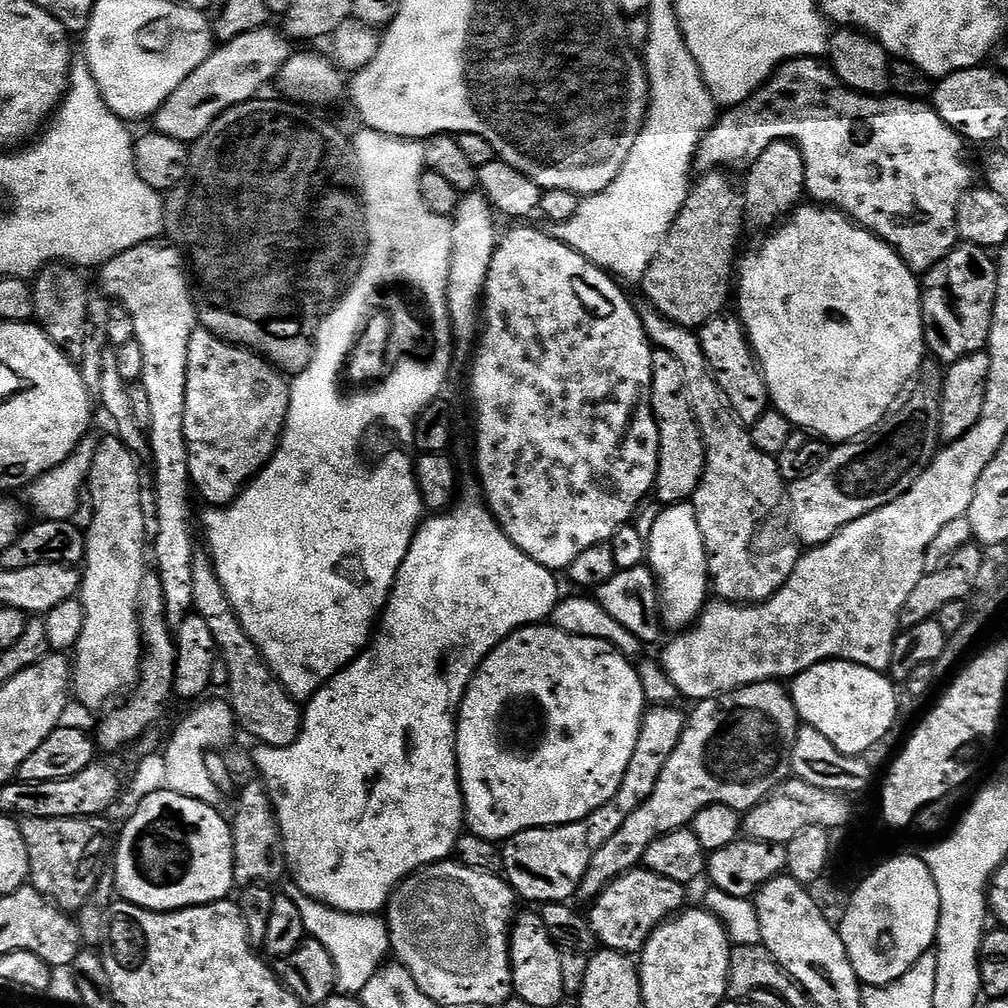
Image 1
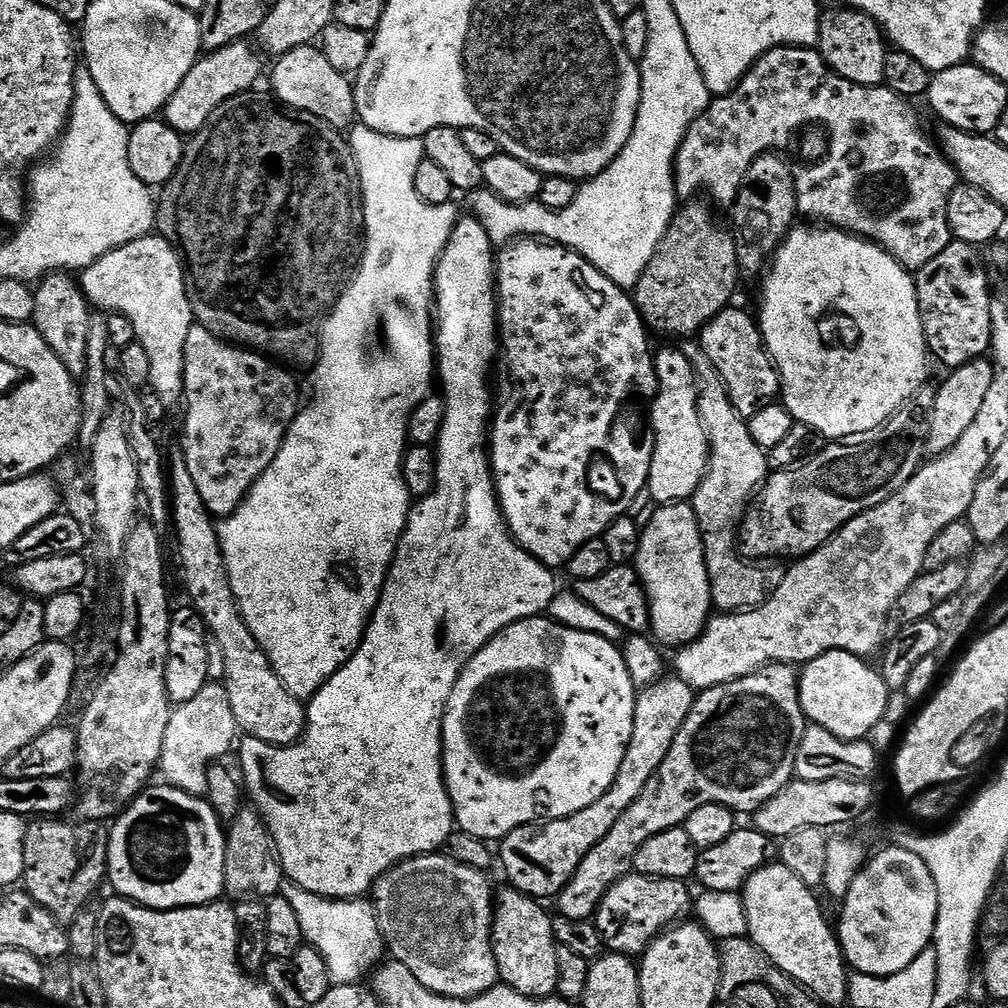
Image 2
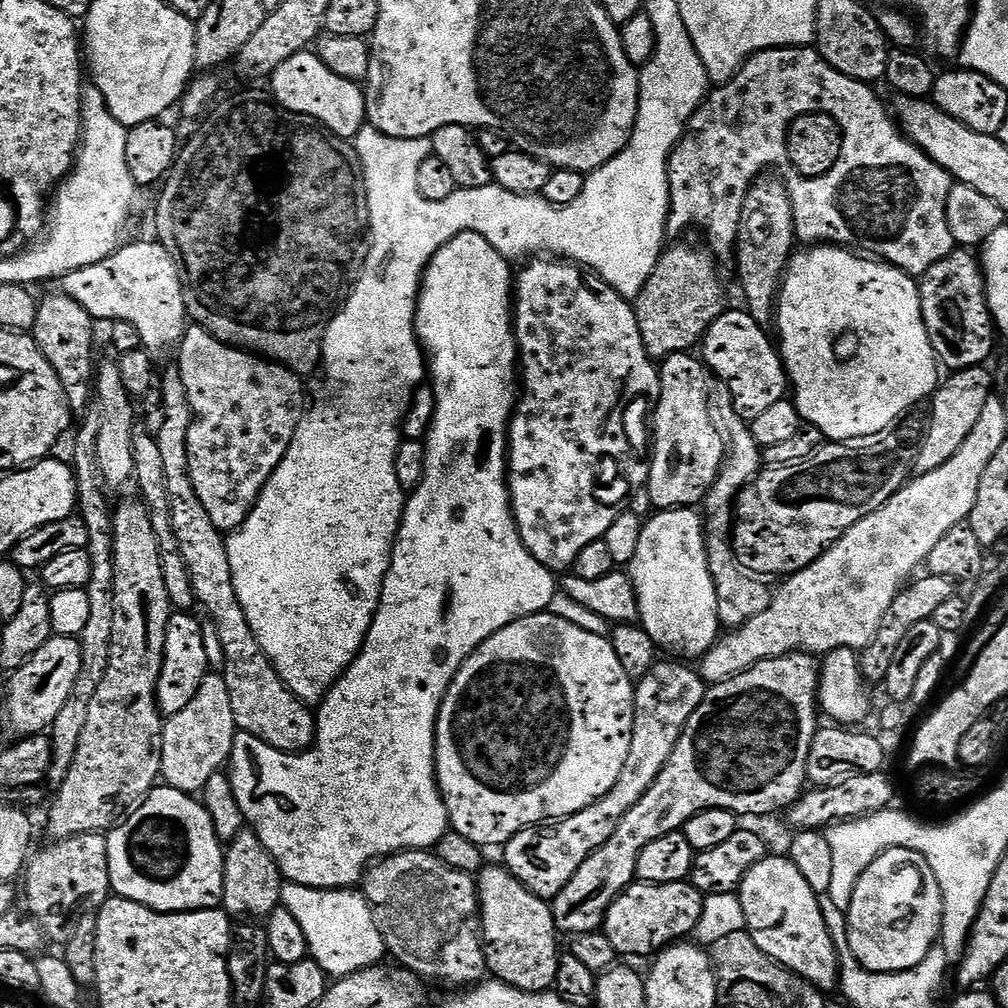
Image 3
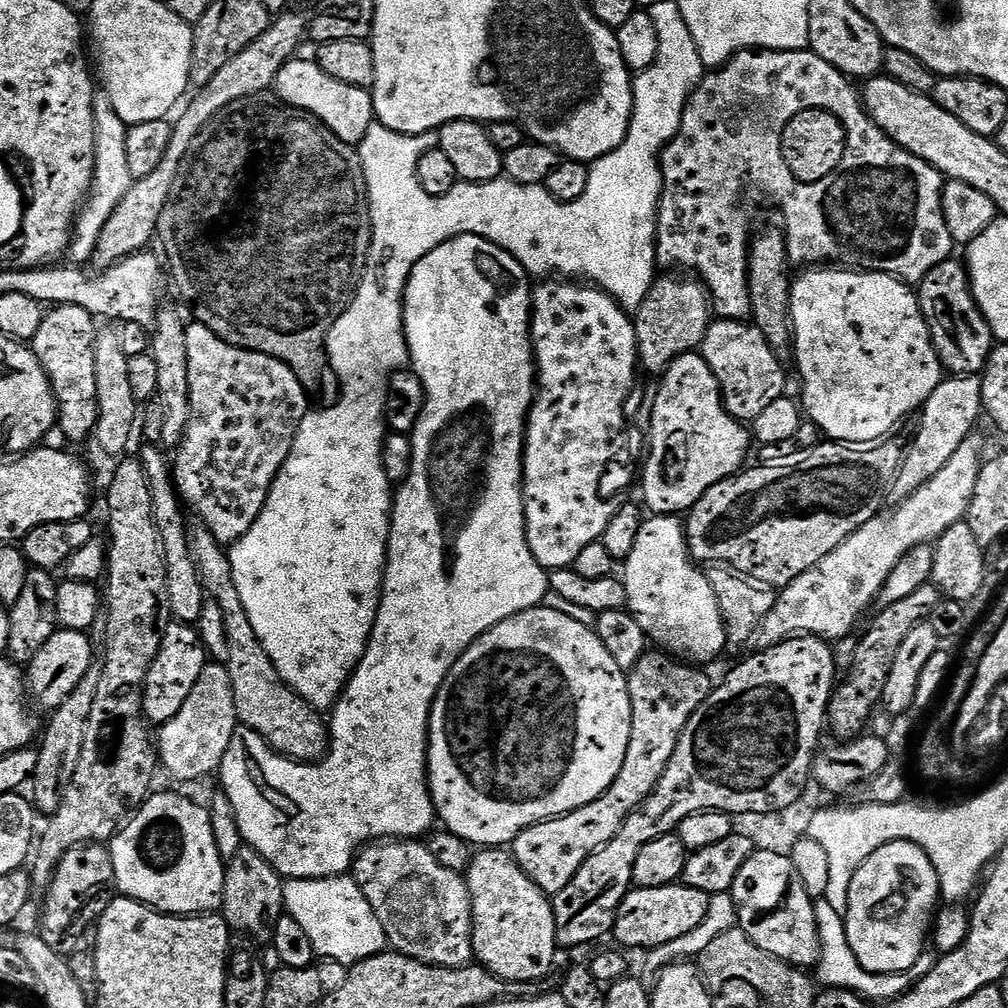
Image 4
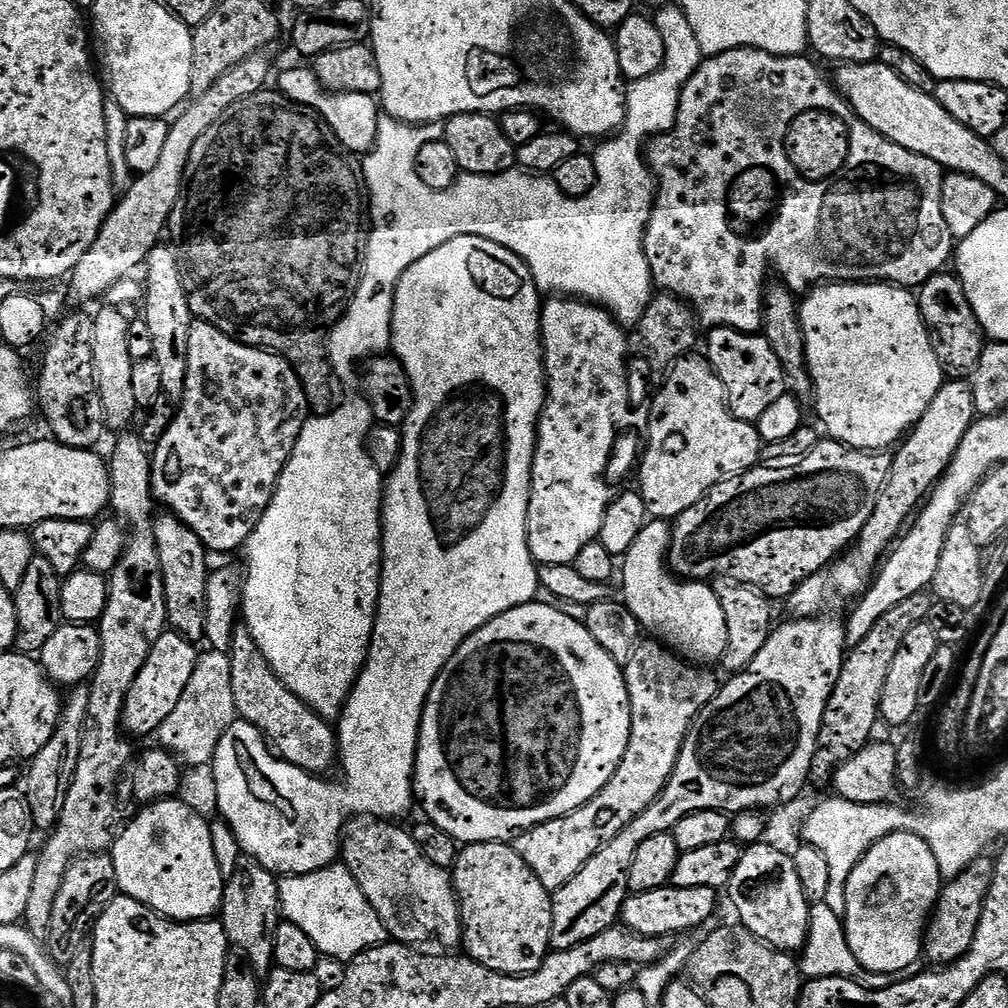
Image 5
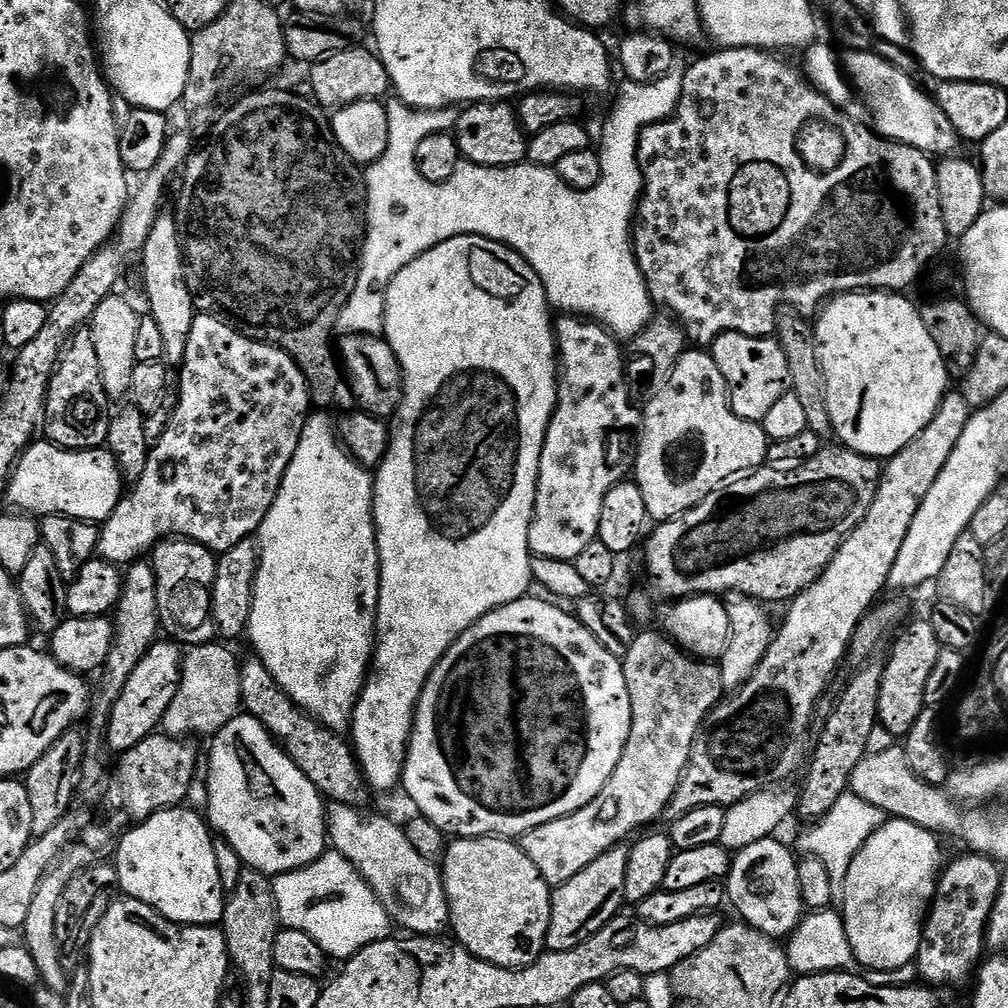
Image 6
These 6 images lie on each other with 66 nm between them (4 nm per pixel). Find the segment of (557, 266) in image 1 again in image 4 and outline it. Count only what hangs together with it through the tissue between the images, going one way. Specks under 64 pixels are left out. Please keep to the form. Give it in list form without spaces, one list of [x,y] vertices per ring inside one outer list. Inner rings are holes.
[[[548,278],[532,289],[532,351],[536,361],[538,387],[532,409],[528,411],[528,426],[524,429],[524,525],[534,558],[545,570],[551,570],[575,565],[578,554],[603,537],[614,511],[612,492],[622,491],[632,480],[632,459],[640,448],[640,440],[632,433],[632,424],[628,421],[628,403],[636,388],[636,368],[638,372],[636,326],[633,317],[603,288],[588,282],[573,282],[568,278]]]

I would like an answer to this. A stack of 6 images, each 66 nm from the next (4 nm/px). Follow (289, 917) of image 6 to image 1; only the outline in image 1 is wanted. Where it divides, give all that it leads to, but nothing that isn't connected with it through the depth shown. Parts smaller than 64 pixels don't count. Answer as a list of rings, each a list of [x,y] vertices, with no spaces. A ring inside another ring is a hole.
[[[289,883],[286,895],[298,906],[302,914],[305,933],[311,939],[322,942],[330,950],[336,967],[336,987],[344,994],[359,994],[362,986],[374,978],[380,965],[389,959],[392,943],[388,937],[387,923],[379,915],[359,916],[349,912],[339,912],[304,893],[296,883]]]

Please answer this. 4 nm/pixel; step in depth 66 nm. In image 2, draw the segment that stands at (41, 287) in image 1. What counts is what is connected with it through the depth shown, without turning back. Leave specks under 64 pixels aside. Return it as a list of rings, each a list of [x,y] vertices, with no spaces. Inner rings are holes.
[[[49,274],[39,281],[35,289],[36,301],[31,323],[42,334],[46,346],[58,354],[62,366],[74,378],[86,374],[86,338],[90,338],[90,318],[93,309],[90,307],[84,290],[77,277],[72,274]]]

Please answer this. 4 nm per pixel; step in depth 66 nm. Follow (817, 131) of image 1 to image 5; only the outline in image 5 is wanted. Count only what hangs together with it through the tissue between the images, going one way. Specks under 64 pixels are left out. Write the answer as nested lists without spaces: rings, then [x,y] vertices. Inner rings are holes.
[[[735,48],[701,59],[698,70],[694,70],[682,90],[674,126],[668,132],[651,137],[646,145],[646,159],[654,177],[654,199],[648,228],[644,231],[644,253],[652,282],[661,293],[683,300],[695,312],[697,321],[703,327],[705,324],[705,329],[733,328],[739,332],[759,333],[764,323],[764,289],[769,283],[768,271],[771,268],[780,275],[777,277],[783,284],[797,294],[807,293],[825,282],[883,282],[916,290],[937,272],[945,271],[947,264],[944,263],[953,259],[954,237],[950,234],[950,226],[946,226],[946,217],[942,215],[945,169],[938,162],[914,154],[866,126],[866,122],[857,118],[847,100],[840,95],[835,83],[820,73],[819,66],[815,64],[817,61],[807,60],[806,57],[804,54],[775,56],[761,48]],[[800,108],[832,108],[832,112],[848,116],[848,124],[852,124],[852,160],[848,160],[848,168],[844,168],[836,180],[828,180],[828,184],[807,184],[806,176],[788,157],[784,124],[788,124],[788,120],[792,120]]]

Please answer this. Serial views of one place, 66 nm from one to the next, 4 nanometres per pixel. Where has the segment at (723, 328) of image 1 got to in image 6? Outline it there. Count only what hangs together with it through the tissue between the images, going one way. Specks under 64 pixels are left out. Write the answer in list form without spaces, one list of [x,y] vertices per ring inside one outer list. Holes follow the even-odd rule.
[[[723,332],[712,341],[710,355],[728,383],[728,403],[738,418],[763,422],[774,402],[789,391],[786,354],[782,354],[782,346],[774,338]]]

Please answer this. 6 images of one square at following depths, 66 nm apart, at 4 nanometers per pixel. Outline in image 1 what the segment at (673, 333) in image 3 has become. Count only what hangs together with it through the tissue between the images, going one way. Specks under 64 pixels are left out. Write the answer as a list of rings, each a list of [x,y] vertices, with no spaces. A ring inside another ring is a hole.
[[[724,170],[705,172],[700,181],[697,179],[689,187],[686,202],[678,210],[678,218],[674,218],[642,281],[644,296],[648,299],[645,301],[683,328],[703,328],[707,320],[727,309],[724,307],[734,296],[740,235],[746,229],[746,220],[741,185],[728,176],[731,175]]]

